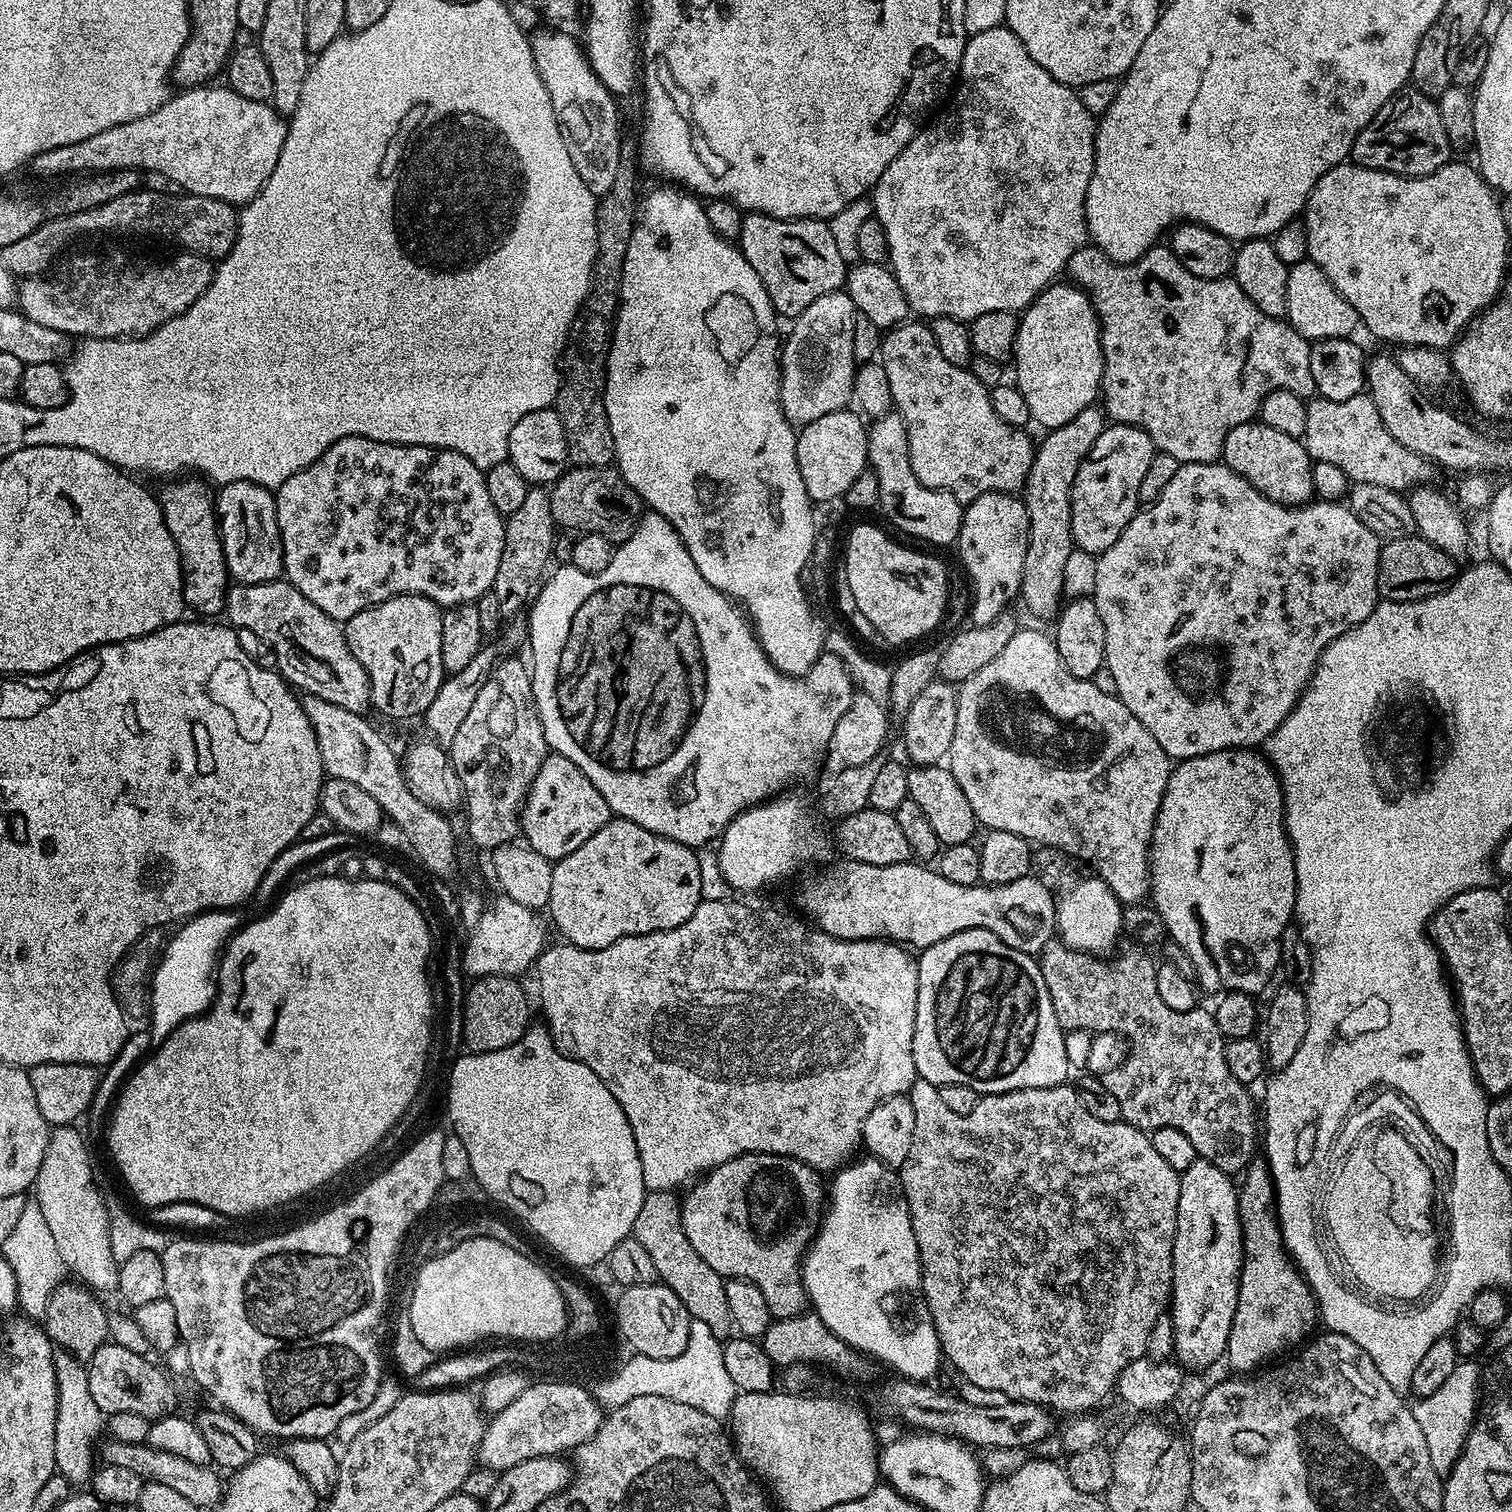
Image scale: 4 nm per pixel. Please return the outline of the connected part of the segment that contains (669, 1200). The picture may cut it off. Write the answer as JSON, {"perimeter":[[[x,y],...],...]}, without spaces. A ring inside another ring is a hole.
{"perimeter":[[[672,1190],[648,1192],[642,1202],[642,1210],[638,1210],[638,1218],[634,1218],[632,1236],[642,1242],[646,1254],[650,1254],[659,1283],[665,1284],[674,1290],[674,1294],[678,1294],[678,1298],[682,1298],[682,1306],[686,1306],[692,1319],[706,1322],[717,1338],[727,1337],[734,1325],[730,1318],[730,1306],[726,1302],[725,1277],[710,1270],[710,1266],[698,1258],[698,1250],[690,1246],[690,1238],[686,1238],[686,1230],[682,1230],[682,1200],[676,1195]]]}

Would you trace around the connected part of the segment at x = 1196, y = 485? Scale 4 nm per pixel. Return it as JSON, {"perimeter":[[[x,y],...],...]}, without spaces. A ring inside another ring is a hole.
{"perimeter":[[[1223,462],[1211,464],[1181,464],[1178,474],[1170,478],[1166,490],[1156,500],[1141,507],[1134,519],[1122,530],[1118,542],[1110,546],[1095,561],[1096,573],[1092,576],[1091,599],[1096,601],[1098,618],[1102,618],[1102,630],[1106,630],[1104,667],[1114,674],[1116,697],[1154,734],[1158,746],[1166,750],[1173,761],[1198,758],[1202,754],[1214,754],[1227,748],[1255,749],[1263,745],[1282,726],[1282,722],[1300,701],[1300,695],[1312,678],[1312,671],[1320,655],[1346,630],[1366,622],[1380,603],[1378,590],[1378,562],[1382,542],[1374,533],[1362,526],[1348,509],[1347,503],[1334,500],[1313,499],[1299,506],[1280,504],[1266,498],[1242,474],[1230,470]]]}

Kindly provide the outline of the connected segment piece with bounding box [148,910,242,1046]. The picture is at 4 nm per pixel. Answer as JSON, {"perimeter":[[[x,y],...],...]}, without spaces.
{"perimeter":[[[213,910],[191,917],[179,927],[181,929],[164,949],[152,983],[148,1028],[153,1045],[158,1046],[178,1025],[211,1007],[216,993],[213,974],[227,940],[241,925],[242,919],[238,913],[236,910]]]}

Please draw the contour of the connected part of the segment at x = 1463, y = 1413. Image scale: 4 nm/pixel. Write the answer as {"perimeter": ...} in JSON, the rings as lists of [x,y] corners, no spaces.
{"perimeter":[[[1476,1362],[1457,1363],[1454,1374],[1434,1390],[1434,1394],[1417,1399],[1414,1411],[1422,1434],[1426,1434],[1426,1446],[1430,1449],[1430,1462],[1441,1477],[1447,1477],[1464,1449],[1466,1438],[1470,1434],[1478,1415],[1478,1405],[1482,1400],[1482,1368],[1472,1364]]]}

